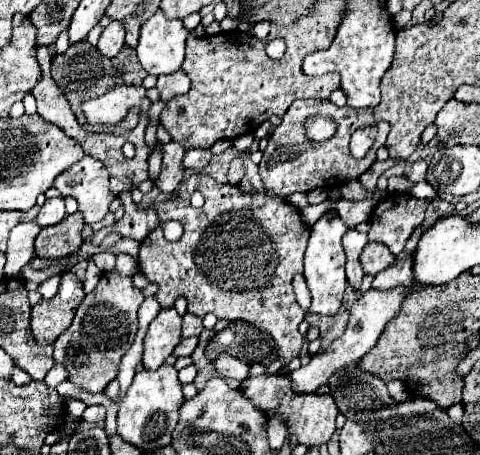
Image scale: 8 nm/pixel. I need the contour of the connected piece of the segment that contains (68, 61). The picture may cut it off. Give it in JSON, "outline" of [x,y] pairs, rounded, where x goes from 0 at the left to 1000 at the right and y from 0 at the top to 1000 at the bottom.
{"outline":[[[173,88],[165,97],[144,101],[144,110],[135,119],[123,119],[123,123],[110,127],[110,145],[106,145],[110,176],[131,198],[131,207],[140,211],[140,220],[144,220],[144,229],[148,229],[156,255],[160,255],[160,268],[169,277],[181,273],[177,268],[177,255],[169,246],[169,229],[177,220],[185,220],[185,215],[202,215],[215,202],[223,202],[223,193],[235,180],[235,163],[244,154],[252,154],[260,163],[256,171],[260,171],[265,185],[294,185],[302,176],[302,167],[306,167],[306,158],[294,149],[294,141],[285,132],[285,119],[277,110],[269,110],[269,101],[260,101],[244,127],[223,127],[198,101],[190,101],[185,92]]]}

